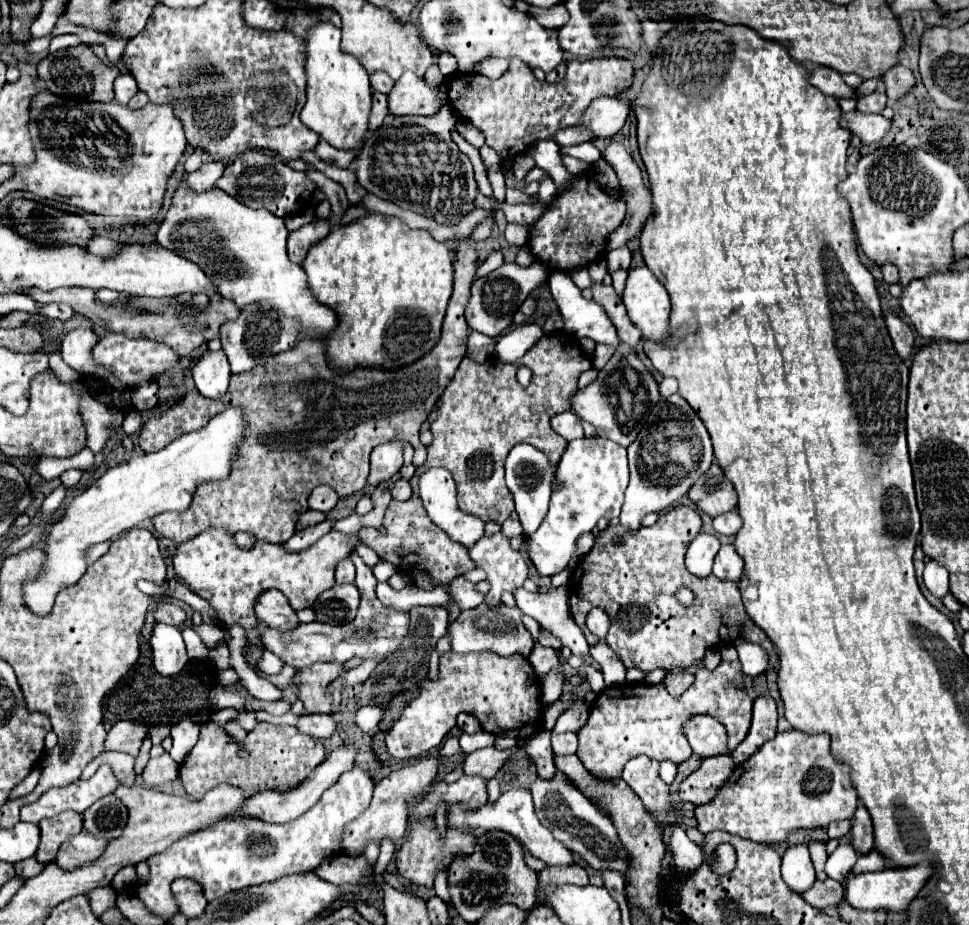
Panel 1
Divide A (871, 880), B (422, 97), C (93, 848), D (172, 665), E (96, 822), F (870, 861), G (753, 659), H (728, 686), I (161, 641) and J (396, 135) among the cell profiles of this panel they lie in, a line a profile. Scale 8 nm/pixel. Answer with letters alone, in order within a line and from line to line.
A
B
C
D I
E
F
G
H
J

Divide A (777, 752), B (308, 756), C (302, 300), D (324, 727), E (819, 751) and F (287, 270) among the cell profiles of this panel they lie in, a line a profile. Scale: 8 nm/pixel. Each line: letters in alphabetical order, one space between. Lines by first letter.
A E
B
C F
D

